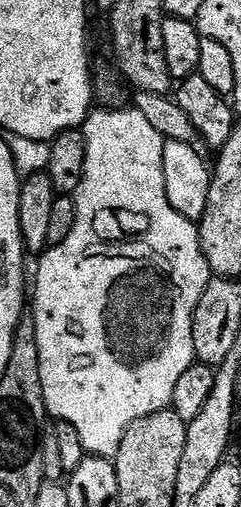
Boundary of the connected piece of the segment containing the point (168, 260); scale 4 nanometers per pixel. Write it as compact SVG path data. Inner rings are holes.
M128 106L123 111L91 110L86 117L84 134L84 177L72 198L69 195L58 195L52 205L47 239L50 248L37 260L38 276L35 279L33 276L32 279L32 314L36 325L36 345L40 345L40 385L44 385L47 416L51 420L72 425L80 435L86 455L98 455L102 459L113 460L118 454L120 441L128 425L132 425L132 421L140 421L140 417L167 410L173 401L177 381L195 365L192 317L196 313L196 305L200 305L204 289L210 283L212 272L198 240L196 223L185 219L169 204L164 177L166 140L160 133L156 133L156 129L152 129L151 123L144 118L144 113L140 113L133 106Z

